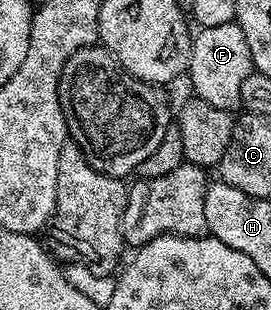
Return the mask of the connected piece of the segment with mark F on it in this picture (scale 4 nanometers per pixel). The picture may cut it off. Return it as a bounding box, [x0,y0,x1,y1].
[188,21,254,111]

